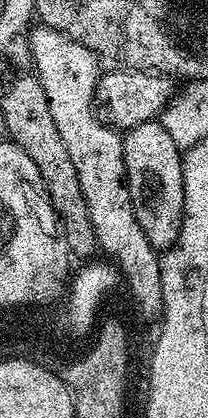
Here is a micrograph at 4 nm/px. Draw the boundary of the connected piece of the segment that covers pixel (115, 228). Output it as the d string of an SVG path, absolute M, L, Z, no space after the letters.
M46 26L32 27L29 56L33 64L35 60L33 72L39 77L45 98L49 98L49 114L53 114L53 122L57 122L61 142L65 142L65 150L69 150L69 158L73 158L73 166L77 166L81 194L85 194L85 206L89 206L89 218L93 222L98 247L102 251L104 248L108 252L104 253L114 261L125 281L125 288L127 286L132 298L139 303L140 314L158 317L163 311L161 256L149 238L145 238L145 230L141 230L139 219L131 209L127 167L123 161L123 138L102 119L95 120L95 112L91 109L97 104L95 88L99 85L101 61L76 40Z

